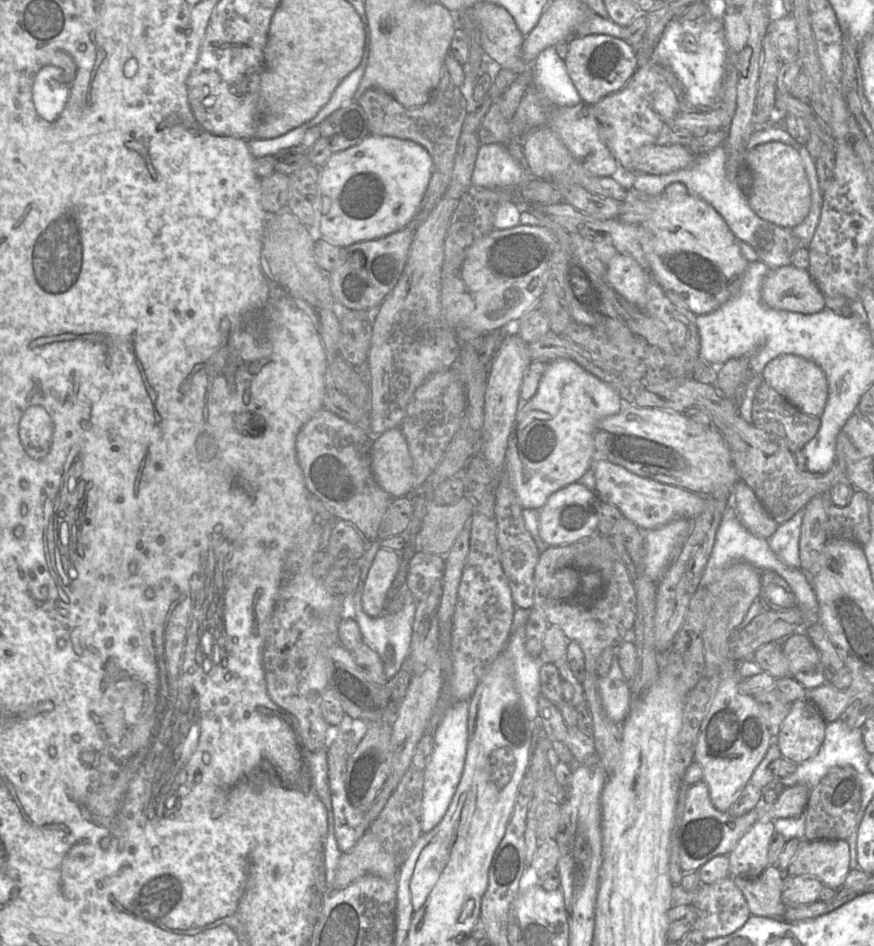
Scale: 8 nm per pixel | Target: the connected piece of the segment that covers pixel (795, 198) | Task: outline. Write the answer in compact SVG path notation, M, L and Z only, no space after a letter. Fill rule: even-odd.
M768 142L748 150L745 164L750 168L753 184L747 202L763 220L784 228L794 228L804 221L811 207L811 188L798 150L782 142Z

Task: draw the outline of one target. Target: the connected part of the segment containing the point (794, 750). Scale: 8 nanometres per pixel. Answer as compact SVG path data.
M808 697L793 702L778 736L774 738L782 757L796 764L813 758L825 740L826 723Z

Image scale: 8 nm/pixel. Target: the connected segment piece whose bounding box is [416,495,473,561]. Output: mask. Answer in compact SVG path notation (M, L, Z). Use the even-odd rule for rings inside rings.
M464 495L457 503L443 505L434 499L416 536L416 551L441 556L446 561L465 522L472 517L473 503Z

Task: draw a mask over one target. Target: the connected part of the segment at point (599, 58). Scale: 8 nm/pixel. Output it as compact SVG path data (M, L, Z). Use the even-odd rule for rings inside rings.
M606 34L572 37L564 62L582 101L592 106L622 89L638 67L636 49L624 39Z

